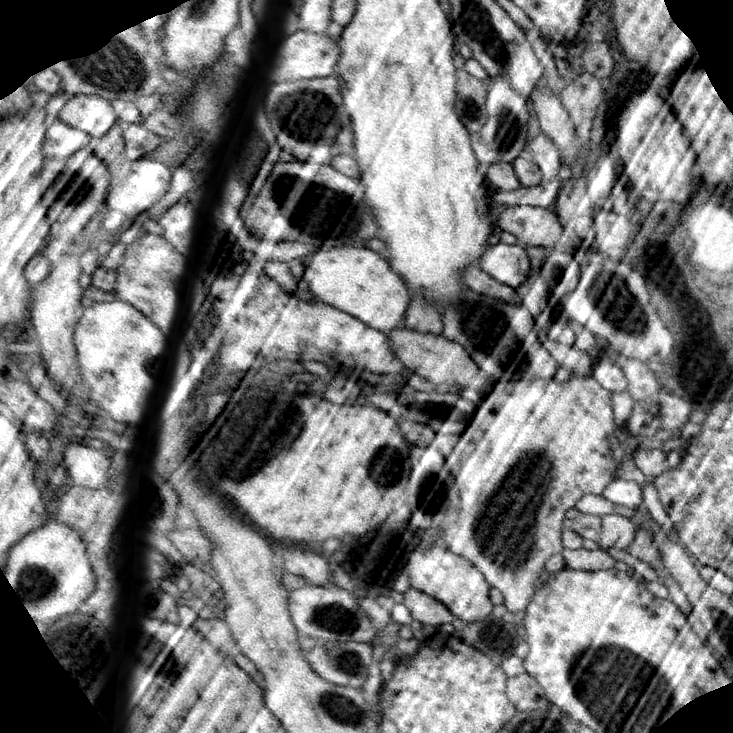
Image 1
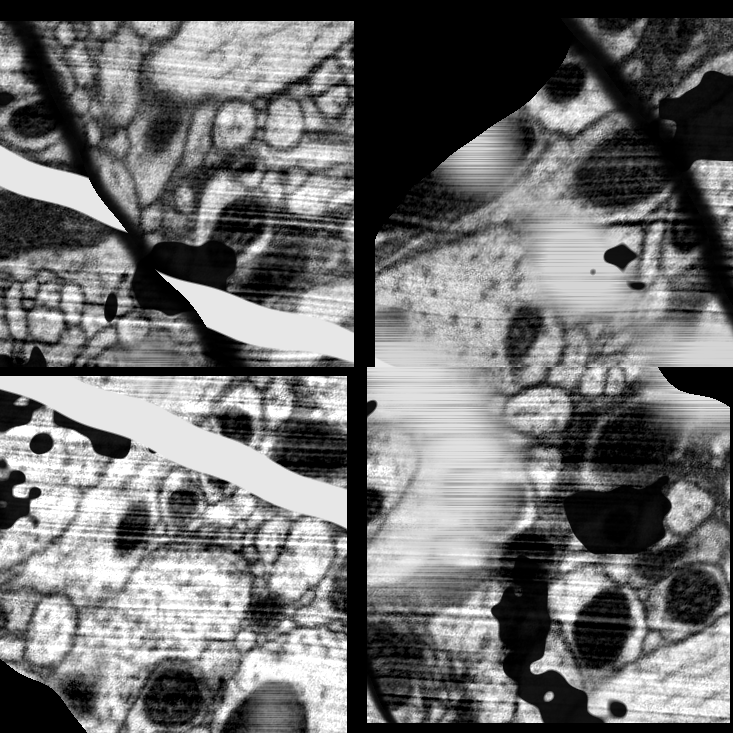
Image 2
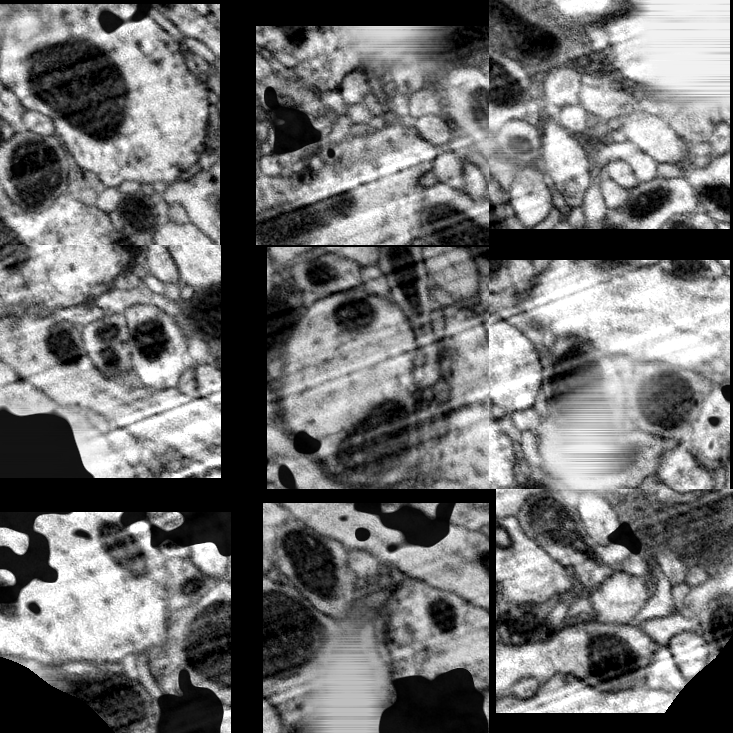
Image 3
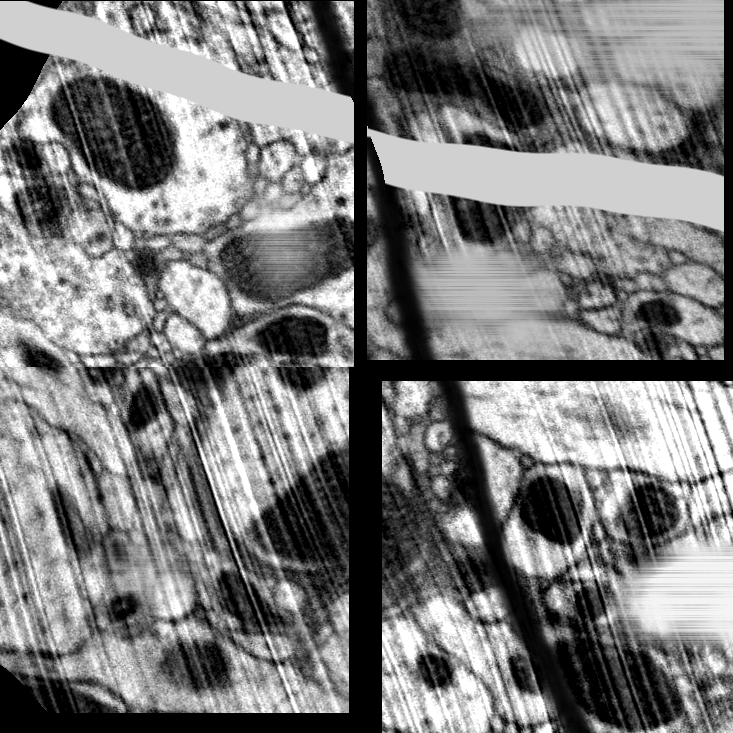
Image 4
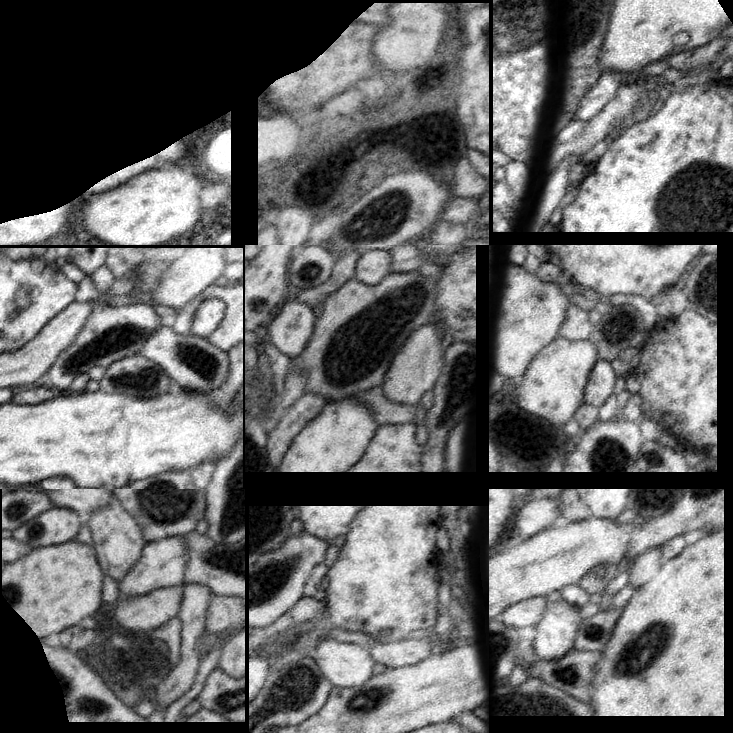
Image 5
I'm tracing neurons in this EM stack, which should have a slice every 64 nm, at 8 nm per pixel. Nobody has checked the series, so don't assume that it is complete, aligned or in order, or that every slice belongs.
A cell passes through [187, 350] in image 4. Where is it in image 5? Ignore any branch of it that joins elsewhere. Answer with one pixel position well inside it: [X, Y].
[600, 384]

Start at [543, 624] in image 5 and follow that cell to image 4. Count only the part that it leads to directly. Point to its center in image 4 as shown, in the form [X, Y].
[174, 594]

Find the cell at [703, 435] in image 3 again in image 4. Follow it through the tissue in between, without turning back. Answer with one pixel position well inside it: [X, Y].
[725, 493]

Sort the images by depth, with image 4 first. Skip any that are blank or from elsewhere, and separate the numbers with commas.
4, 2, 1, 3, 5

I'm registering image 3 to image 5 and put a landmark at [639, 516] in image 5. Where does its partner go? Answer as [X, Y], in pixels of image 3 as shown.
[131, 387]

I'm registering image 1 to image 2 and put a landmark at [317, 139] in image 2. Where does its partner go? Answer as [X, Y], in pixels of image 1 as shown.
[556, 199]

